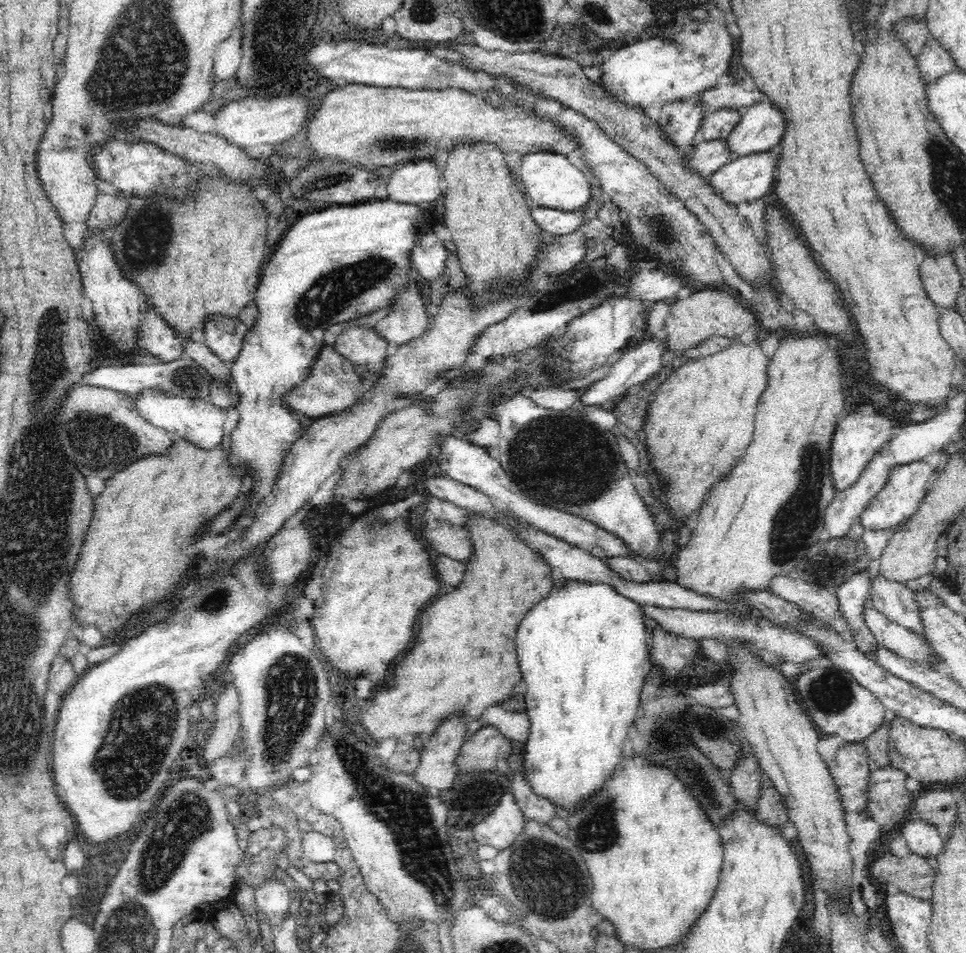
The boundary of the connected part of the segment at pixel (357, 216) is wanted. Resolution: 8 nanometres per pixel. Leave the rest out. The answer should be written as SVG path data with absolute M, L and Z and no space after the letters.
M372 198L354 205L330 205L301 217L271 249L260 282L256 285L254 299L258 305L258 316L248 328L238 356L233 358L231 372L238 391L242 393L242 404L236 406L240 420L230 436L230 457L232 461L246 459L250 468L256 469L257 479L263 480L256 484L256 500L252 502L250 510L259 505L260 498L270 492L274 479L279 475L283 450L298 438L294 431L300 423L279 402L281 392L310 374L314 359L325 345L323 339L330 326L384 309L393 299L398 285L410 274L412 268L409 252L414 232L422 226L434 224L431 212L430 207L397 203L390 198Z

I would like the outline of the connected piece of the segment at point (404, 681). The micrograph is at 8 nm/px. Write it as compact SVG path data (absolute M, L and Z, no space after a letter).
M494 507L497 511L495 515L464 508L465 519L461 527L466 531L472 546L476 546L470 558L464 562L466 574L454 590L438 596L420 614L420 640L416 640L410 654L396 664L394 686L376 694L376 716L364 716L364 726L370 734L386 738L390 734L400 736L404 732L414 732L427 737L440 724L440 720L456 710L465 710L471 718L476 718L488 706L508 700L514 695L515 684L523 680L516 648L517 630L526 611L554 585L553 566L546 561L546 555L522 537L523 520L506 508Z

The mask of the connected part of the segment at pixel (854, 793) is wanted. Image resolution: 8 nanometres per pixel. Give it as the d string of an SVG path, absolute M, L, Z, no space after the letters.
M864 741L841 742L834 758L827 762L846 812L863 812L871 774L869 757Z

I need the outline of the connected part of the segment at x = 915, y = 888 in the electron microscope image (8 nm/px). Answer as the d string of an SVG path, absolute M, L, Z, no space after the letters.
M882 850L882 856L867 866L868 877L879 887L883 888L888 882L898 886L900 893L914 895L922 899L933 898L934 859L916 851L908 851L904 856L898 855L894 850Z

